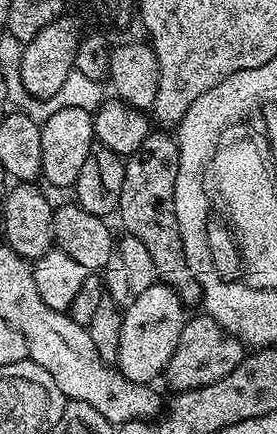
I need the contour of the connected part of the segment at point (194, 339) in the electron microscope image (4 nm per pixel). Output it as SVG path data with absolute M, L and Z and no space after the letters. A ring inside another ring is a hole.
M209 315L202 317L189 316L182 327L182 335L178 339L178 347L170 359L166 370L168 385L172 391L181 389L197 389L210 383L218 383L218 379L226 379L242 363L246 356L246 346L237 337L229 337L224 328Z

